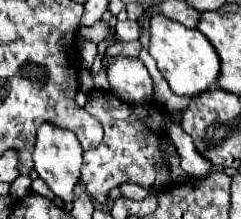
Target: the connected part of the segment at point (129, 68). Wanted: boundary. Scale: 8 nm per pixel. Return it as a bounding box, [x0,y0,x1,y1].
[101,56,153,104]

